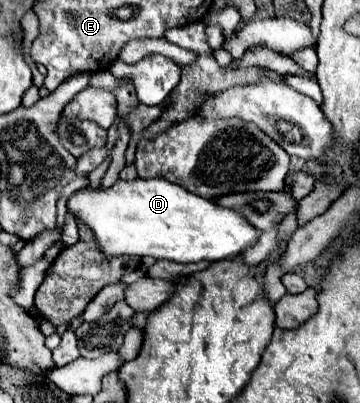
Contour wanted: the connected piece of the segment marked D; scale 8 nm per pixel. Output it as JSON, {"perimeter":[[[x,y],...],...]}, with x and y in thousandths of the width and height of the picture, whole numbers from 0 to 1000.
{"perimeter":[[[378,442],[361,452],[322,447],[306,467],[233,467],[206,476],[189,491],[189,526],[222,546],[239,566],[256,571],[278,625],[294,640],[317,635],[422,635],[433,645],[483,645],[483,650],[600,650],[622,640],[650,640],[683,625],[694,610],[717,600],[717,576],[694,561],[667,526],[644,526],[633,516],[606,511],[589,496],[556,491],[506,462],[489,462],[456,442]]]}

